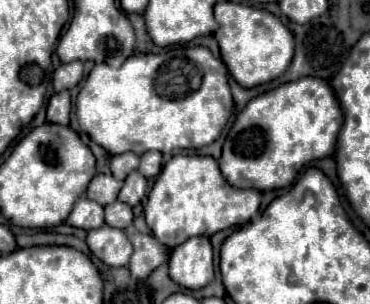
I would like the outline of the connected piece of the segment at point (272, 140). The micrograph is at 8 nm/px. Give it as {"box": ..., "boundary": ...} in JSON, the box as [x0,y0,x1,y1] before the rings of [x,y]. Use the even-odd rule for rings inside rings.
{"box":[219,77,343,191],"boundary":[[[301,77],[251,99],[237,115],[219,159],[219,169],[237,189],[273,191],[289,187],[295,175],[311,161],[335,153],[343,113],[327,81]],[[259,129],[259,131],[251,131]]]}

